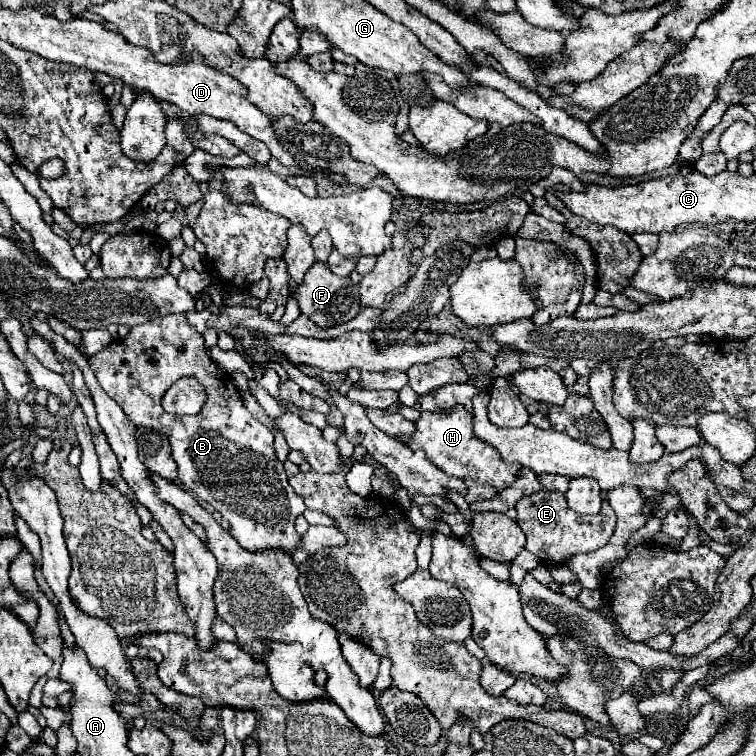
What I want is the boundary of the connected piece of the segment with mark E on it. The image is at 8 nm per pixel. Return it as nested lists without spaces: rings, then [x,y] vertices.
[[[539,491],[523,497],[517,505],[517,523],[527,537],[525,549],[539,557],[541,565],[555,567],[565,565],[565,561],[577,553],[591,553],[609,543],[609,537],[615,529],[615,513],[607,501],[601,505],[601,513],[597,515],[579,515],[567,507],[565,495],[557,491]]]

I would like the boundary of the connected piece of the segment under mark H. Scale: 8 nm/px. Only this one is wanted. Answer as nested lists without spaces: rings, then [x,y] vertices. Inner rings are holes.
[[[461,405],[445,413],[421,413],[421,417],[415,421],[415,433],[411,441],[407,441],[407,445],[411,449],[423,449],[429,461],[433,461],[433,465],[437,465],[445,473],[459,479],[471,477],[477,483],[495,487],[497,493],[511,485],[521,471],[521,465],[507,465],[497,449],[473,437],[473,415]]]

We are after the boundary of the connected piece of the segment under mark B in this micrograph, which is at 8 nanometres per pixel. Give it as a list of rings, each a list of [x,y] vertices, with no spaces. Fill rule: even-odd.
[[[172,314],[153,319],[145,325],[131,327],[129,335],[123,339],[113,339],[103,351],[89,357],[89,365],[105,389],[105,393],[125,411],[129,421],[135,425],[143,425],[149,429],[157,429],[167,435],[171,443],[171,455],[179,467],[181,485],[191,491],[197,499],[215,507],[225,521],[231,525],[231,535],[237,537],[237,543],[249,551],[261,551],[271,547],[281,547],[285,551],[293,551],[301,537],[295,533],[295,519],[305,511],[301,497],[295,495],[293,487],[287,481],[283,463],[275,457],[273,449],[273,433],[265,425],[261,425],[253,415],[245,409],[241,393],[237,391],[229,373],[219,369],[205,345],[203,335],[197,333],[184,314]],[[181,377],[195,377],[207,391],[207,401],[201,407],[201,413],[195,417],[177,417],[165,413],[161,407],[161,397],[173,385],[173,381]]]

